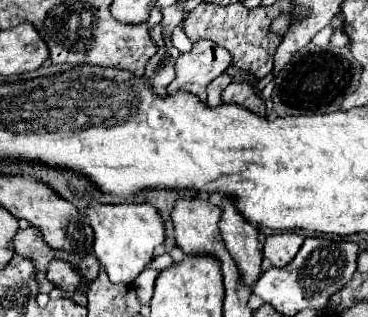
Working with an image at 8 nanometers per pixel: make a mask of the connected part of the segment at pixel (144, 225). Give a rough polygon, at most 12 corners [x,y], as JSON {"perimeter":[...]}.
{"perimeter":[[89,201],[93,253],[133,283],[163,243],[151,203]]}

